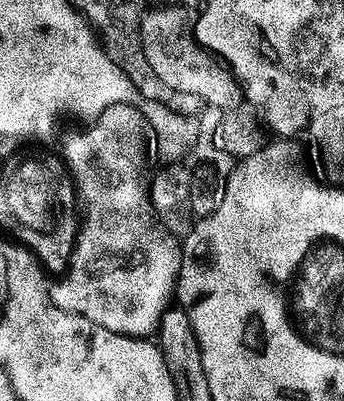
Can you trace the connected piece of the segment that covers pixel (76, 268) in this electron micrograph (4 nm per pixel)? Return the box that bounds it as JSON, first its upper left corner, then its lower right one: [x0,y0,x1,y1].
[49,104,182,338]

